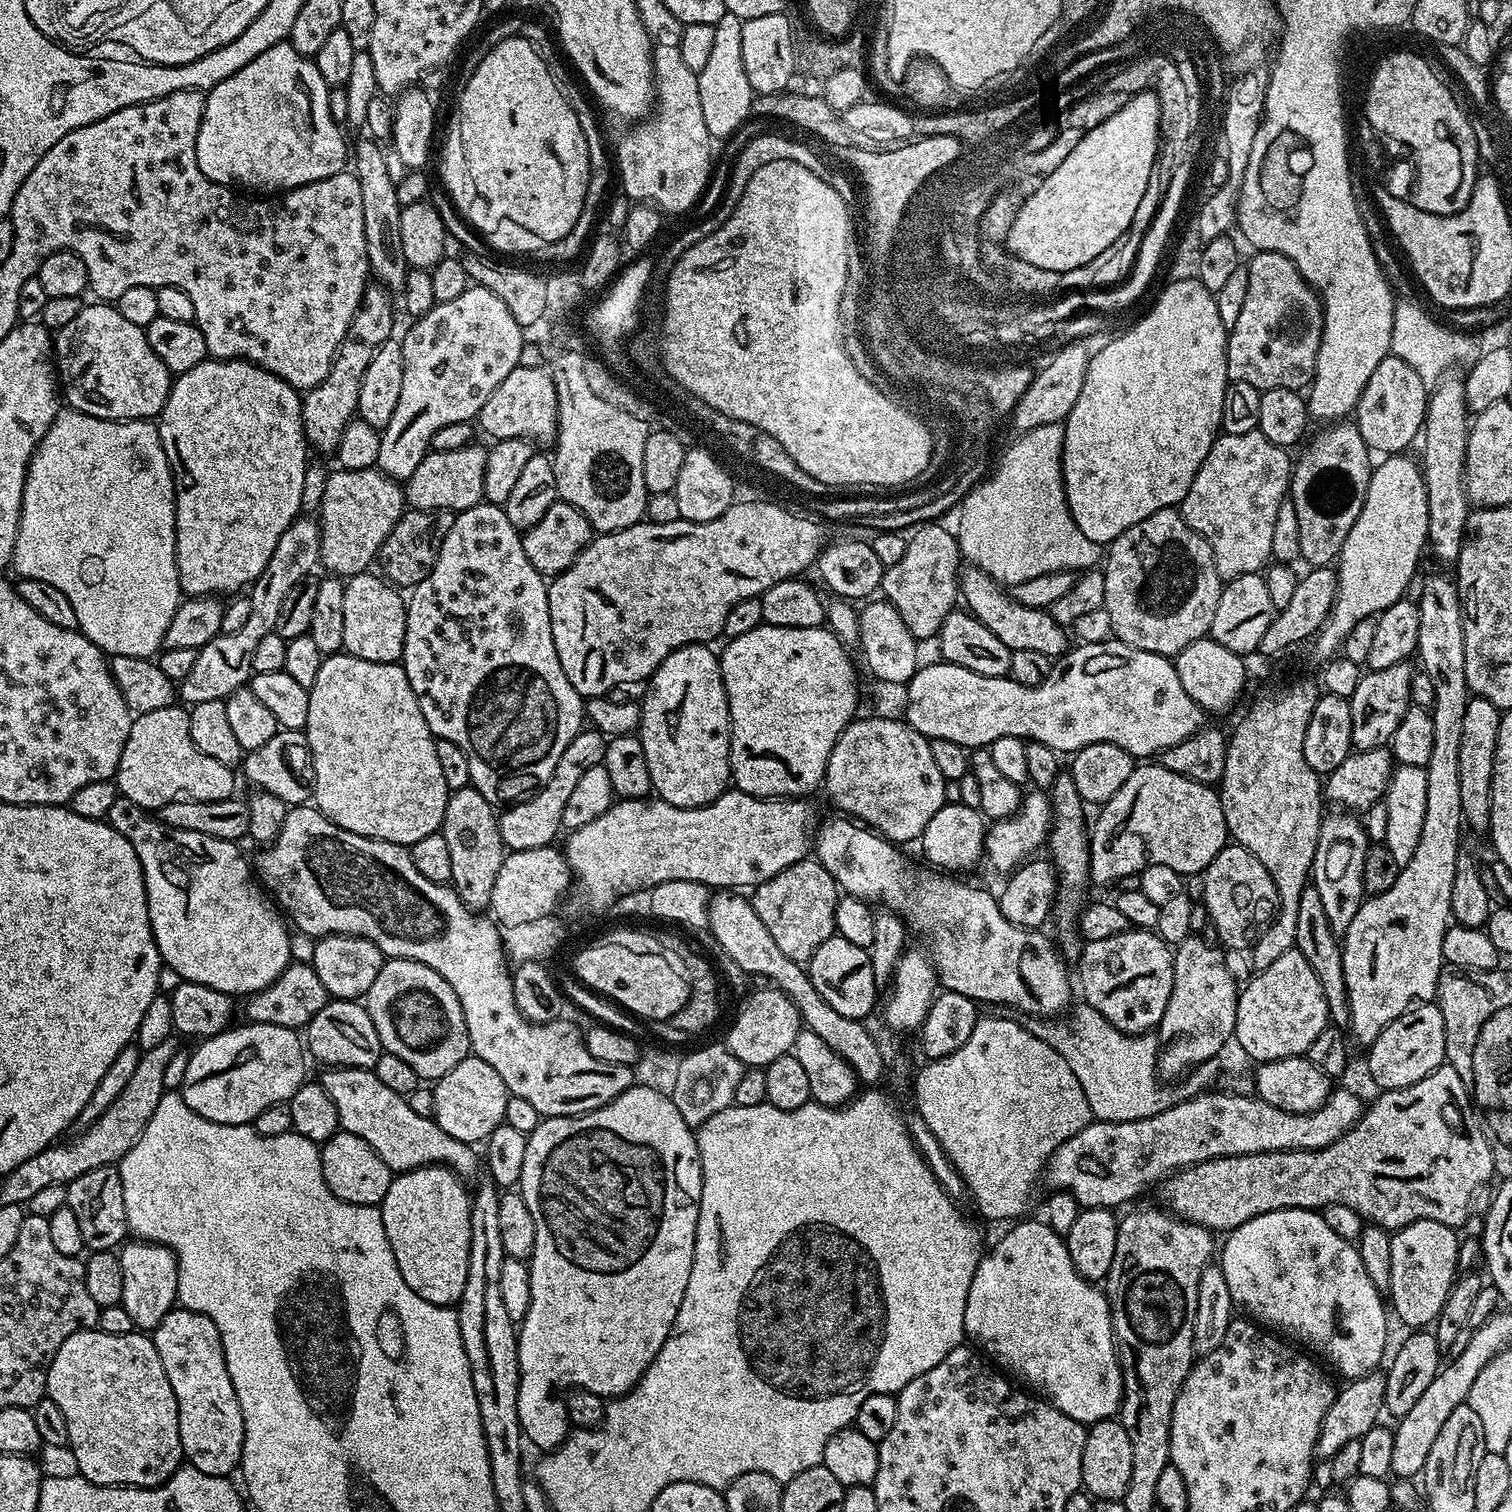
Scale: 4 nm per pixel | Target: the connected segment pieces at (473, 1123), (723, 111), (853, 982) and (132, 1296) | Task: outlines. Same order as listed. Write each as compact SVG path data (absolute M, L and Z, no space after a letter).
M471 1054L458 1062L454 1070L435 1081L432 1093L436 1124L442 1126L442 1130L446 1130L450 1138L473 1146L487 1140L490 1133L504 1123L506 1102L510 1095L506 1082L502 1082L502 1074L498 1074L498 1070L490 1066L490 1062L482 1062L482 1058Z
M725 11L714 24L714 42L706 66L697 75L698 99L702 101L702 118L706 118L706 130L713 138L727 138L737 132L749 119L754 95L750 78L746 78L746 66L742 66L742 26L744 21Z
M834 934L814 950L814 954L806 961L806 971L809 978L814 982L814 990L838 1014L846 1018L854 1018L863 1021L864 1016L872 1012L876 1004L876 991L878 985L874 978L874 966L872 965L872 954L869 949L862 946L854 946L854 942L846 942L839 934Z
M139 1238L133 1239L131 1242L125 1243L118 1252L122 1266L122 1298L120 1303L124 1305L126 1314L130 1314L133 1329L148 1334L158 1327L162 1318L166 1318L168 1311L177 1303L178 1268L176 1256L164 1244L153 1244L150 1240Z

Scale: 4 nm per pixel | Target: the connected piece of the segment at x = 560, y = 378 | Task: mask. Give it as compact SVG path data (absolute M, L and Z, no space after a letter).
M580 354L560 360L560 372L551 372L556 384L558 431L554 441L559 499L574 506L592 523L597 533L617 532L641 523L648 505L649 493L642 479L642 450L650 428L640 428L632 416L608 408L584 388L580 372Z

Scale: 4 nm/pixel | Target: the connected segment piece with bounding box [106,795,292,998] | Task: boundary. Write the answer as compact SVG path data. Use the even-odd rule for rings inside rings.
M117 795L114 806L110 806L106 823L131 842L138 854L138 862L144 867L152 937L167 971L169 968L177 972L181 981L210 986L210 990L222 990L233 998L247 998L266 990L266 986L288 969L292 960L289 925L281 909L258 883L250 860L240 853L239 843L210 838L185 828L170 828L122 795Z

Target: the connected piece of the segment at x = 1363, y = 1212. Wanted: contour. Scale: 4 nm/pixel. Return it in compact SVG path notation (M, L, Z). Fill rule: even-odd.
M1445 1062L1434 1069L1422 1082L1414 1082L1405 1088L1390 1088L1379 1093L1380 1097L1363 1109L1363 1116L1348 1132L1325 1148L1316 1151L1291 1151L1291 1152L1255 1152L1245 1156L1219 1156L1213 1160L1204 1160L1201 1164L1190 1164L1186 1168L1179 1169L1163 1181L1164 1200L1173 1216L1189 1223L1200 1224L1213 1233L1227 1234L1233 1228L1242 1226L1250 1218L1258 1218L1267 1212L1282 1210L1283 1208L1310 1208L1323 1210L1331 1204L1341 1204L1356 1211L1364 1222L1369 1225L1376 1225L1387 1230L1399 1230L1410 1226L1419 1220L1433 1220L1442 1222L1446 1226L1460 1230L1468 1220L1468 1207L1472 1204L1472 1195L1487 1182L1493 1179L1494 1169L1492 1167L1492 1151L1484 1137L1484 1129L1481 1128L1478 1113L1473 1105L1472 1097L1468 1094L1467 1086L1462 1082L1458 1070Z

